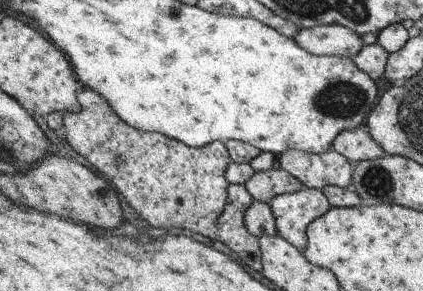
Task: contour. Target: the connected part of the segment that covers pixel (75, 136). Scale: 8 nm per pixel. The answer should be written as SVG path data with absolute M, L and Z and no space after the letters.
M81 88L77 93L81 105L78 113L64 112L63 122L67 130L69 146L96 166L114 188L126 197L127 202L151 226L159 228L183 228L195 234L203 234L212 240L223 242L239 256L241 264L261 272L262 252L260 238L252 235L244 223L245 213L254 201L245 185L230 183L225 176L231 163L230 154L223 141L213 141L202 147L190 147L178 140L155 131L140 131L123 122L111 105L96 90Z

